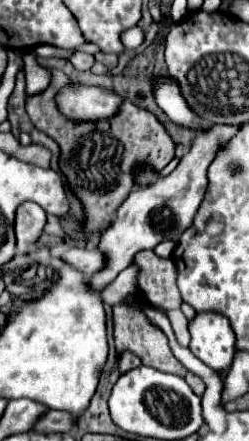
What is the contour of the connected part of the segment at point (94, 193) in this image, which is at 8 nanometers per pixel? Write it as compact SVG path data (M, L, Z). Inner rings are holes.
M45 67L45 69L51 73L51 83L45 91L25 97L27 115L37 129L45 131L49 137L53 137L59 143L61 171L69 179L73 193L83 201L87 209L87 217L97 219L101 223L111 221L113 211L127 199L129 191L135 187L133 167L137 163L149 163L153 169L161 171L175 157L175 143L153 113L133 105L131 101L123 101L123 107L113 117L113 121L73 125L57 111L53 101L57 91L65 83L69 83L69 79L63 71L55 67Z

